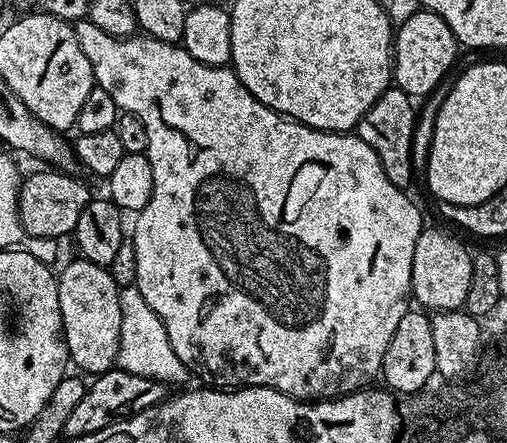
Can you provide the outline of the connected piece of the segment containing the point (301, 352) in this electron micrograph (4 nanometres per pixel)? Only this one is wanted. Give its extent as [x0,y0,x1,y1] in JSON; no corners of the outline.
[74,18,426,402]

